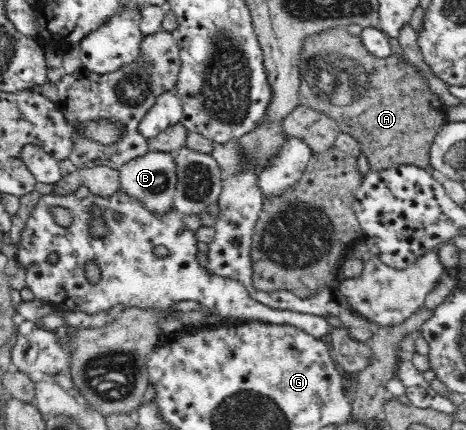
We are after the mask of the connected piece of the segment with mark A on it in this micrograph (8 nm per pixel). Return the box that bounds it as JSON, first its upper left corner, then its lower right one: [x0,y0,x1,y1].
[299,26,449,177]

